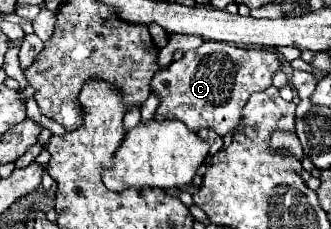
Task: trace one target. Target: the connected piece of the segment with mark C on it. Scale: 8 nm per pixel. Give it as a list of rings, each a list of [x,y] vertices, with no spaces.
[[[204,42],[152,78],[154,94],[162,98],[154,118],[178,118],[190,126],[192,132],[212,128],[224,136],[242,124],[240,114],[250,94],[266,90],[278,70],[280,58],[274,52],[230,46],[228,42]]]

